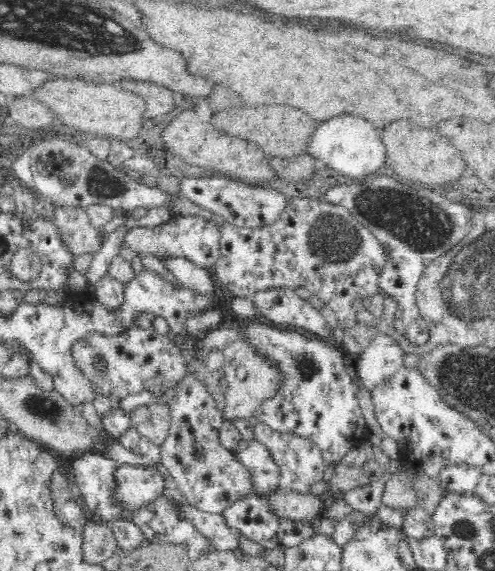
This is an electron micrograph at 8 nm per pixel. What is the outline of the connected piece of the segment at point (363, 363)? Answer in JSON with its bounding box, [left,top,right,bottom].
[353,334,404,393]

